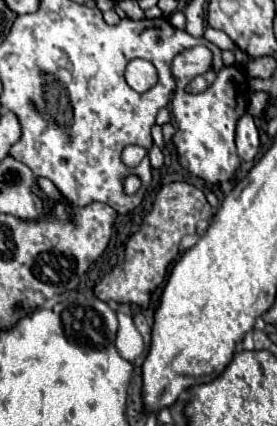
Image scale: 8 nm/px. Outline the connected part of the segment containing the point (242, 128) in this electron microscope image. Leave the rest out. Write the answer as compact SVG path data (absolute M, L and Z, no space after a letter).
M243 115L237 123L235 131L237 141L237 153L243 161L253 161L259 153L259 131L255 125L255 119L251 115Z

